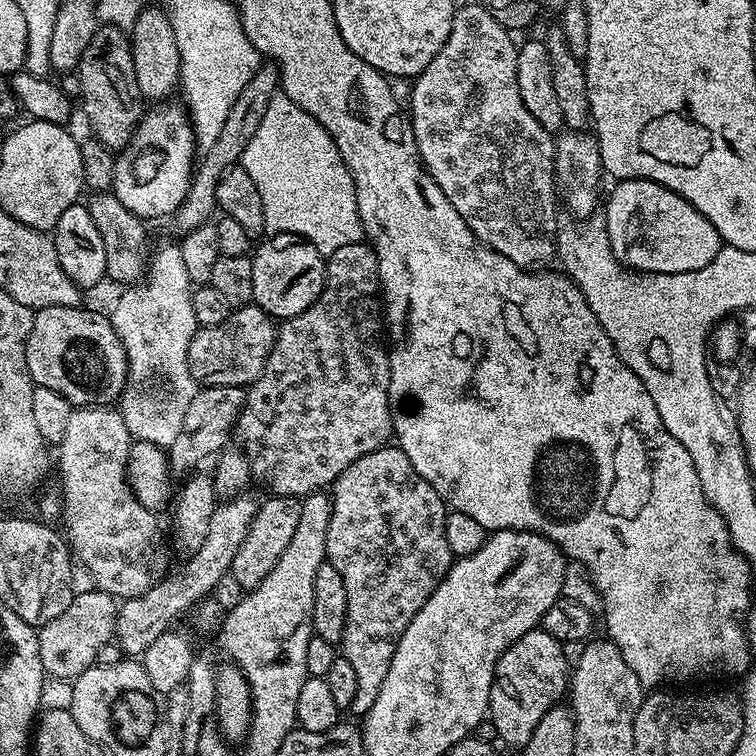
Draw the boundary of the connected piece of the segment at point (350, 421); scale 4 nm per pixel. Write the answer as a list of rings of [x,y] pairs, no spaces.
[[[361,242],[350,246],[341,246],[326,258],[326,282],[322,294],[309,308],[302,310],[294,318],[283,321],[277,327],[276,341],[272,343],[270,354],[266,358],[266,366],[262,374],[247,389],[244,397],[244,409],[240,411],[240,419],[236,421],[235,431],[240,432],[239,443],[244,449],[244,456],[248,459],[248,466],[253,477],[256,476],[274,496],[294,496],[303,498],[311,492],[327,489],[350,466],[350,462],[358,462],[362,454],[370,454],[374,450],[385,447],[393,439],[392,411],[390,410],[390,351],[386,343],[386,309],[382,303],[382,289],[380,287],[380,271],[376,250],[371,244]]]

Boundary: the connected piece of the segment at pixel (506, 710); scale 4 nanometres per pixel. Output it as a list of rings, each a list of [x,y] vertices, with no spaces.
[[[538,627],[532,632],[522,634],[518,642],[514,642],[500,653],[496,663],[494,682],[490,690],[488,703],[488,716],[492,728],[508,744],[513,744],[516,750],[530,742],[530,734],[538,726],[542,714],[546,710],[557,707],[560,700],[565,699],[570,688],[570,656],[562,645],[550,634],[544,632],[543,627]]]

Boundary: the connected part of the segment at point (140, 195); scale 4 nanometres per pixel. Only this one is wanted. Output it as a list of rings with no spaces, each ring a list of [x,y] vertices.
[[[160,102],[149,107],[140,117],[140,125],[134,130],[130,142],[125,148],[119,149],[116,156],[111,195],[116,196],[118,202],[122,202],[122,206],[126,206],[126,210],[130,210],[145,222],[156,220],[159,216],[168,218],[175,214],[192,184],[194,161],[198,156],[196,135],[192,133],[192,121],[188,119],[187,111],[179,103],[177,103],[178,105],[172,103]]]

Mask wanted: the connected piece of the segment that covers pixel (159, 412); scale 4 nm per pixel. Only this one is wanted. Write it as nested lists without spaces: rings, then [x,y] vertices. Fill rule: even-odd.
[[[175,243],[168,244],[160,253],[150,260],[150,276],[152,285],[149,288],[128,286],[116,300],[116,305],[110,311],[110,319],[128,359],[128,384],[118,401],[118,410],[126,422],[126,430],[130,430],[133,440],[154,442],[159,448],[172,447],[174,438],[182,431],[182,422],[186,419],[186,409],[194,398],[198,382],[190,372],[188,351],[190,342],[198,330],[194,318],[194,302],[192,293],[194,285],[190,274],[186,274],[186,265],[179,247]]]

